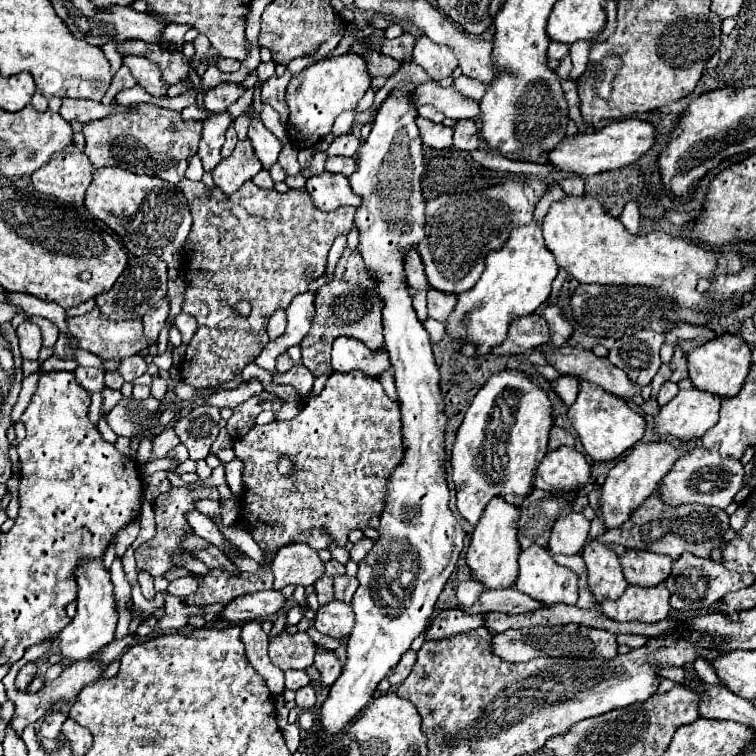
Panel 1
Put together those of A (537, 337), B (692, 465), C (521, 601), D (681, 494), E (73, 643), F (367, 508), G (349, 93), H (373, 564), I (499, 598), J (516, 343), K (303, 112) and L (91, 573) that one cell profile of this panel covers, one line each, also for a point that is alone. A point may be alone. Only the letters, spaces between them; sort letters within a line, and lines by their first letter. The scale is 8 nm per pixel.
A J
B D
C I
E L
F
G K
H

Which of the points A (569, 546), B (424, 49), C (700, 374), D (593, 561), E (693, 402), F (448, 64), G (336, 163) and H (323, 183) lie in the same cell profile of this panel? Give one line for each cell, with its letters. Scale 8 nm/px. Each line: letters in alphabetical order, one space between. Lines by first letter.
A
B F
C
D
E
G
H

